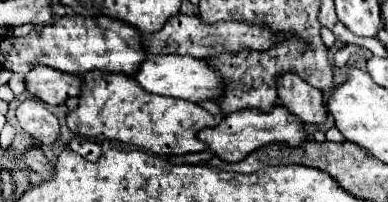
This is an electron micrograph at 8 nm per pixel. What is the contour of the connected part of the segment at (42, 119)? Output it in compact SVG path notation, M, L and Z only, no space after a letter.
M26 99L18 105L16 117L20 127L36 137L44 145L52 145L60 135L60 125L54 113L50 113L42 101Z

